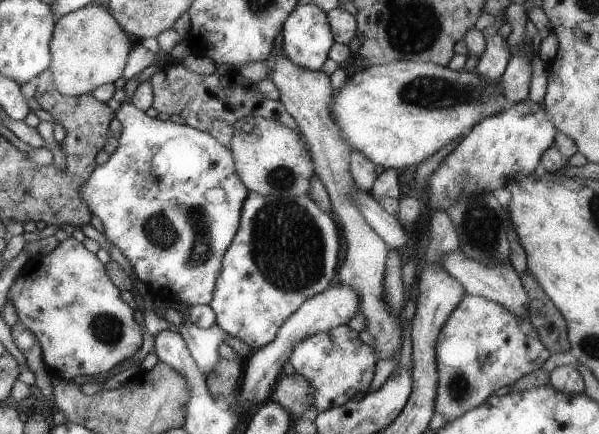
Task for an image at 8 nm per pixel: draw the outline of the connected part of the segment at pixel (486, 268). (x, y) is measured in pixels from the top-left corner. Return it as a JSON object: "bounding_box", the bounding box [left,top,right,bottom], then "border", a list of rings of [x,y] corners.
{"bounding_box":[440,248,528,319],"border":[[[457,248],[454,251],[450,251],[450,253],[446,253],[442,257],[440,264],[444,271],[454,276],[454,279],[457,279],[458,283],[462,284],[462,289],[465,289],[465,295],[482,297],[483,299],[493,301],[508,309],[516,319],[518,317],[527,319],[528,295],[526,295],[518,275],[510,267],[510,263],[504,263],[504,265],[484,265],[480,261],[474,261],[474,259],[466,257]]]}

